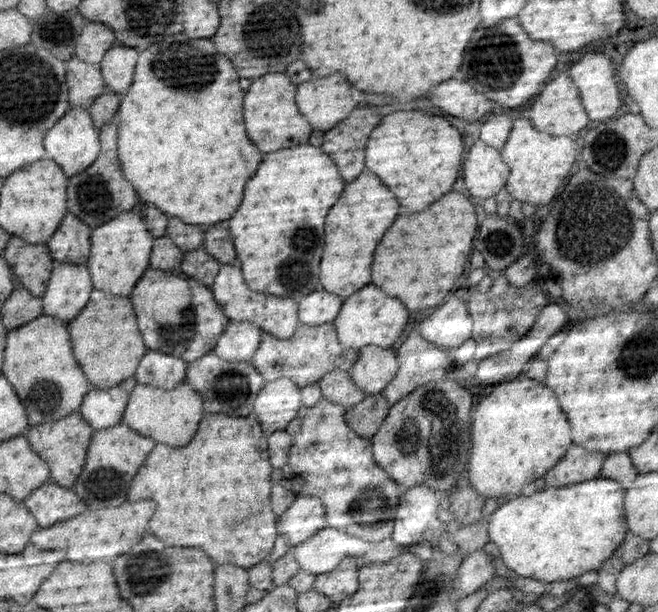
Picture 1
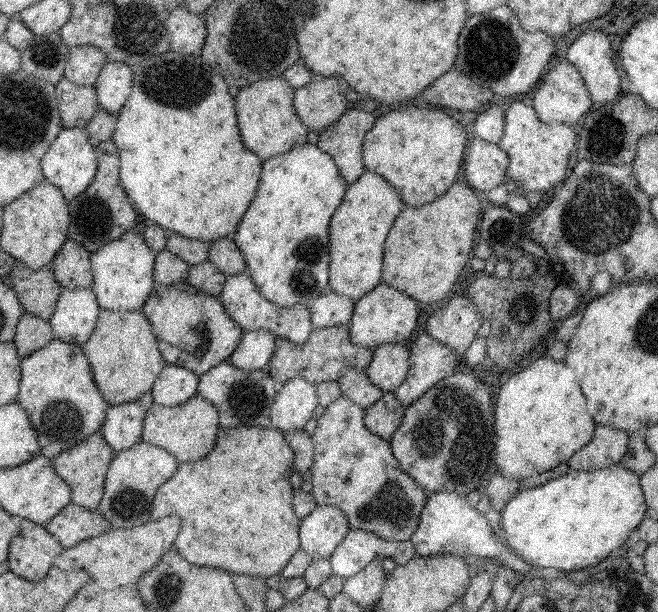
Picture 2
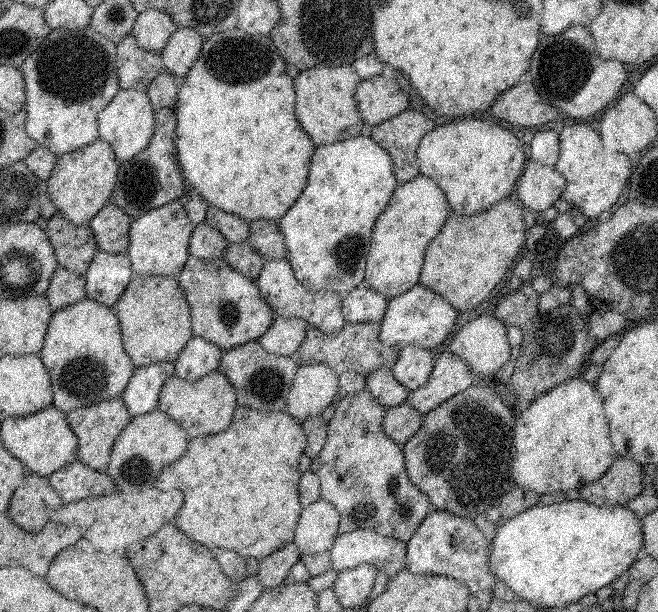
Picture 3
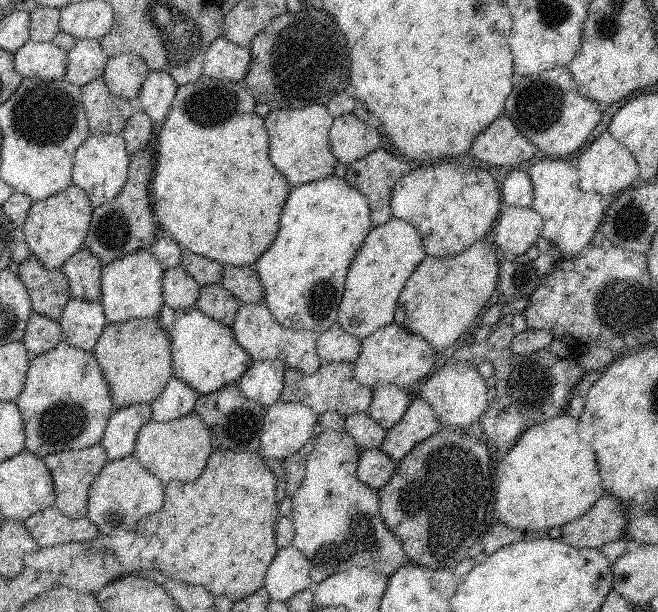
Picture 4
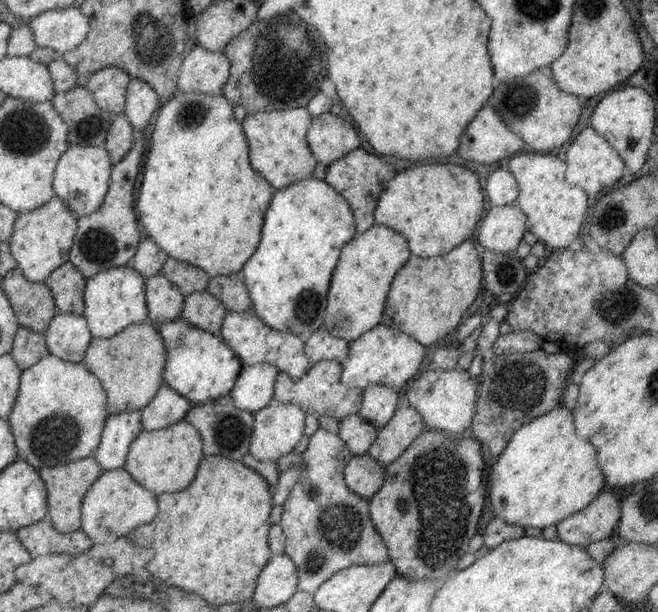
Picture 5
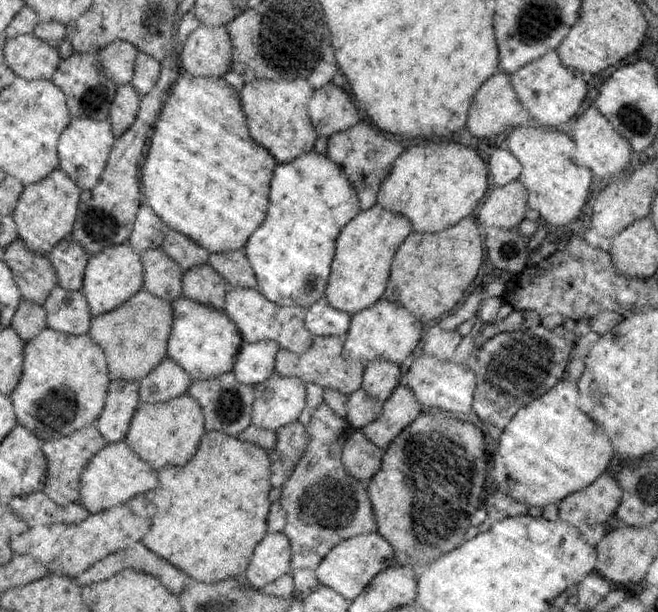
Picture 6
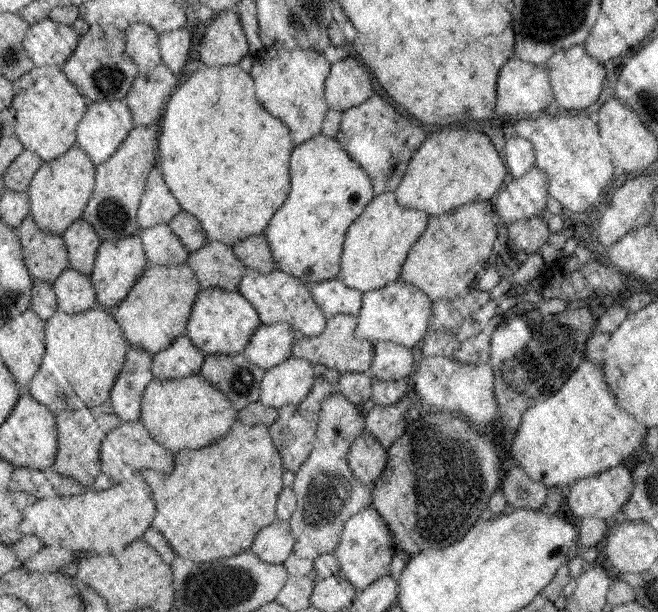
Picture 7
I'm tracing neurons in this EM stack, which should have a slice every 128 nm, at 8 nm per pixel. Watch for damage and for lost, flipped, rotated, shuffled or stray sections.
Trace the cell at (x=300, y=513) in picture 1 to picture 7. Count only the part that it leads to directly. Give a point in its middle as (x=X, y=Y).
(x=273, y=544)

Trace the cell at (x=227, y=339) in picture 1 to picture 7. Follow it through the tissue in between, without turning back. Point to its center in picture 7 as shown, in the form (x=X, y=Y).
(x=271, y=343)

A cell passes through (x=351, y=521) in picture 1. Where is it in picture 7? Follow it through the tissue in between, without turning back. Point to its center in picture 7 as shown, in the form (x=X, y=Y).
(x=327, y=494)

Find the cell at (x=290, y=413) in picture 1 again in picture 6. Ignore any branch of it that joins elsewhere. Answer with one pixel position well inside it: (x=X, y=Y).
(x=276, y=402)

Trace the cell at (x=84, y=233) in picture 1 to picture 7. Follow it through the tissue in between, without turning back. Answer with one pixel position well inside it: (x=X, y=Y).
(x=82, y=241)

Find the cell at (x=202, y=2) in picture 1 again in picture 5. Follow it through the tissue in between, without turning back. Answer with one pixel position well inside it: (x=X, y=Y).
(x=201, y=71)

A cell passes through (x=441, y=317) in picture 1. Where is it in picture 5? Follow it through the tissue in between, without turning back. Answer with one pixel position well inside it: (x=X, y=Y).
(x=445, y=399)

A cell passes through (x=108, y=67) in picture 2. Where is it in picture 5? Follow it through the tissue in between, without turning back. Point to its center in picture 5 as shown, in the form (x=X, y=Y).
(x=141, y=103)

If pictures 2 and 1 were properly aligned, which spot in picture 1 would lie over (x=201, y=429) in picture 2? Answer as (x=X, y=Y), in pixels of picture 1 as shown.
(x=185, y=416)

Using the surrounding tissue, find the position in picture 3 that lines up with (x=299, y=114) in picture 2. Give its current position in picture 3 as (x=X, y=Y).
(x=359, y=107)

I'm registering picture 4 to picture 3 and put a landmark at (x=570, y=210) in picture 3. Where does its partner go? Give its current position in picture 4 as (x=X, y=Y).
(x=543, y=249)

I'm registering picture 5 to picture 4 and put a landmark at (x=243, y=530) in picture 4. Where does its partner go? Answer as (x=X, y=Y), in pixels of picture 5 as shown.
(x=234, y=537)

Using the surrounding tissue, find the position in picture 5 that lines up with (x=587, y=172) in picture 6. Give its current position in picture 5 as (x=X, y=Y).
(x=587, y=193)

